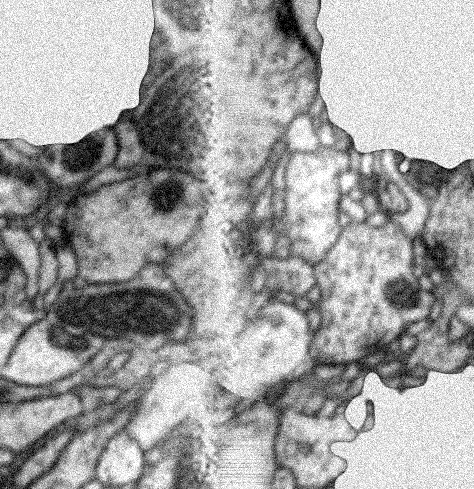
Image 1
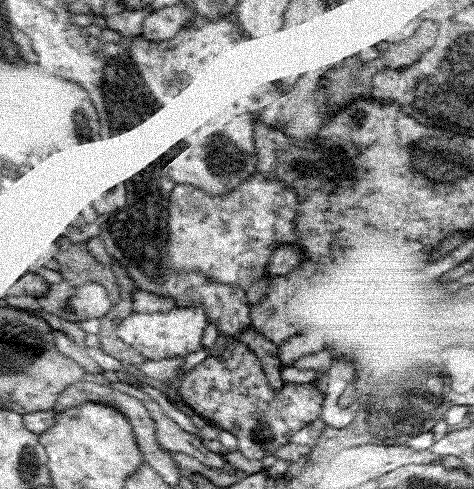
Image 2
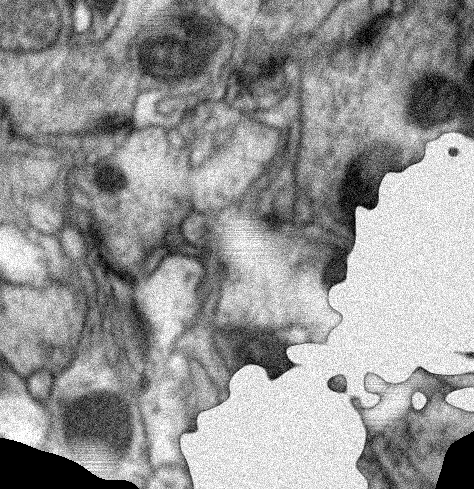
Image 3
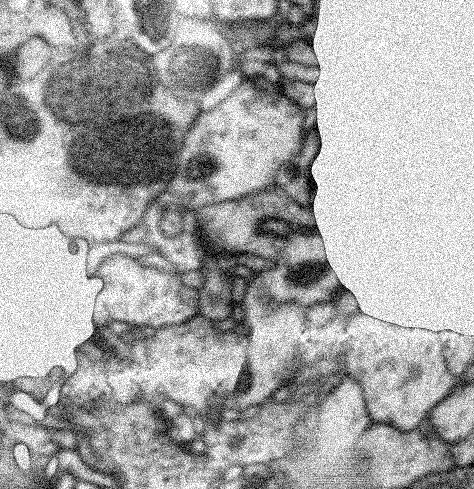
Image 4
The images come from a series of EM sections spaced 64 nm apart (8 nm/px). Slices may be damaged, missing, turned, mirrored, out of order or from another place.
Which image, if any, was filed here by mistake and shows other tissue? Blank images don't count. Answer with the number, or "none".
none

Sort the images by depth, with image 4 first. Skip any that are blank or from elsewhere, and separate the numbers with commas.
4, 1, 3, 2

